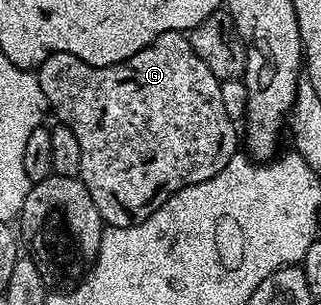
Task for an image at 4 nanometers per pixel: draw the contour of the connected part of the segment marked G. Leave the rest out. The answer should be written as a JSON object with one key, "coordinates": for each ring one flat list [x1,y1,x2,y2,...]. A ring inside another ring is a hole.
{"coordinates":[[178,30,165,32,153,39,148,46,141,48,141,52,129,56,129,60,121,60,117,64,109,64,108,66,85,64,85,60,73,56,70,52,50,54,37,67,37,77,41,84,41,92,45,92,45,100,50,113,56,114,59,117,56,119,62,125,67,126,73,132,73,136,77,136,77,144,81,144,79,178,85,184,85,188,89,188,89,196,93,196,93,204,97,204,97,212,101,212,103,221,108,227,136,226,137,223,143,222,150,214,157,212,157,208,167,206,174,199,171,197,175,193,178,195,180,192,186,191,189,186,208,182,210,178,217,176,217,172,221,172,221,168,225,168,225,164,229,164,229,160,237,152,237,146,235,146,237,126,231,121,231,117,227,115,225,107,223,107,221,80,217,76,213,76,213,72,209,72,205,60,201,60,201,56,197,56,197,52,193,52,190,37,186,33]]}

